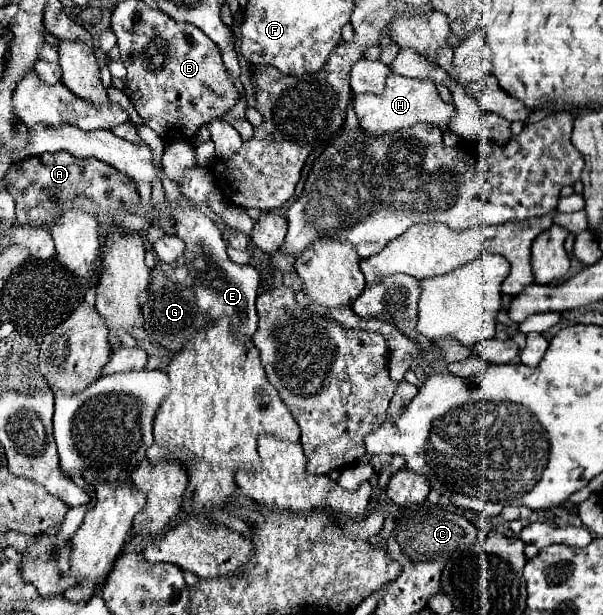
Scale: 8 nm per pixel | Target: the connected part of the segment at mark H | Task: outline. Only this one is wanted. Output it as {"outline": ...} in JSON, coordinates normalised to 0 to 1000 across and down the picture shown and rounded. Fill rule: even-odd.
{"outline":[[[643,122],[640,145],[633,151],[587,154],[587,180],[604,213],[620,220],[637,220],[670,207],[683,207],[690,200],[716,200],[716,203],[746,200],[753,192],[755,172],[751,167],[736,167],[726,158],[723,135],[713,128],[677,128],[667,122]]]}

